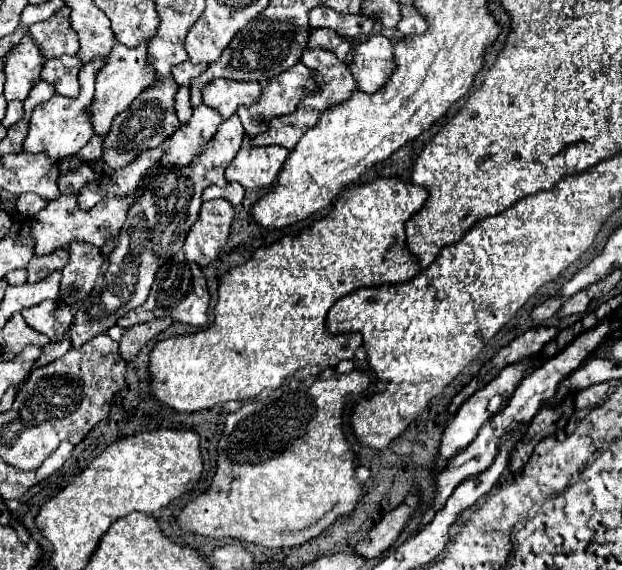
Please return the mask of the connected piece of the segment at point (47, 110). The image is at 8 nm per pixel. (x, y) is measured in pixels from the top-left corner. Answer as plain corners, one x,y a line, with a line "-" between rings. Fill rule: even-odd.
99,57
81,67
81,71
79,71
81,95
77,99
70,99
55,93
47,103
43,103
41,107
37,107
33,111
29,135
25,139
25,151
29,151
29,153
45,151
49,157
53,157
53,161
59,161
63,157
75,155
93,137
93,125
91,125
89,117
85,115
85,109
91,105
91,99
95,93
95,73
101,65
103,65
103,59

